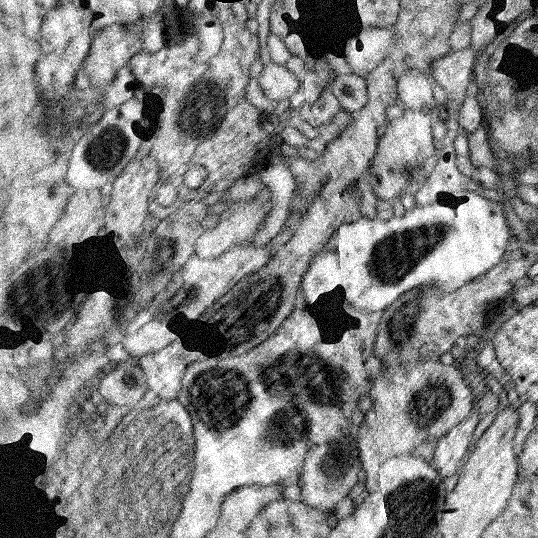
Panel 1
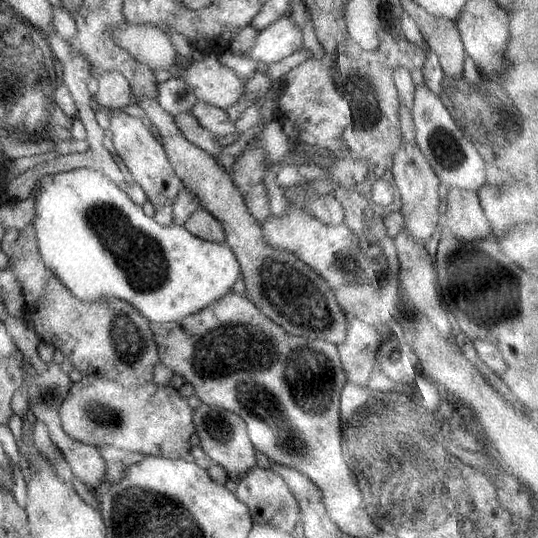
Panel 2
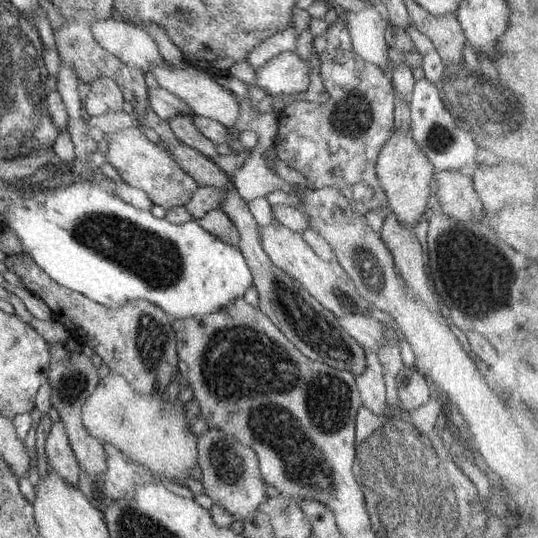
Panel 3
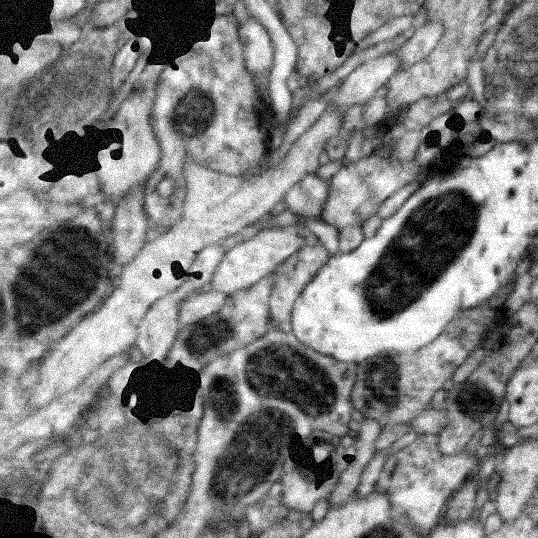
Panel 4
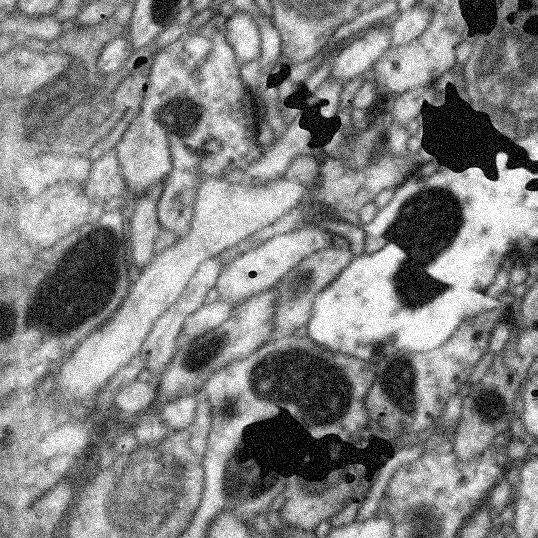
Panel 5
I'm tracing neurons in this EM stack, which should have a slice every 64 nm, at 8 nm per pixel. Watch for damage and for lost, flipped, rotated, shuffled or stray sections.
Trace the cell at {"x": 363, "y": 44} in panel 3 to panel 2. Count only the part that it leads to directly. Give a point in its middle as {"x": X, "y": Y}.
{"x": 361, "y": 16}

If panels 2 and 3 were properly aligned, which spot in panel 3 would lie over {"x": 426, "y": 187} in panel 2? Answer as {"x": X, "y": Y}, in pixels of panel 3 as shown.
{"x": 415, "y": 178}

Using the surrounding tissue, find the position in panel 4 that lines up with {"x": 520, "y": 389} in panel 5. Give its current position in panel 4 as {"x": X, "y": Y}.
{"x": 507, "y": 386}

